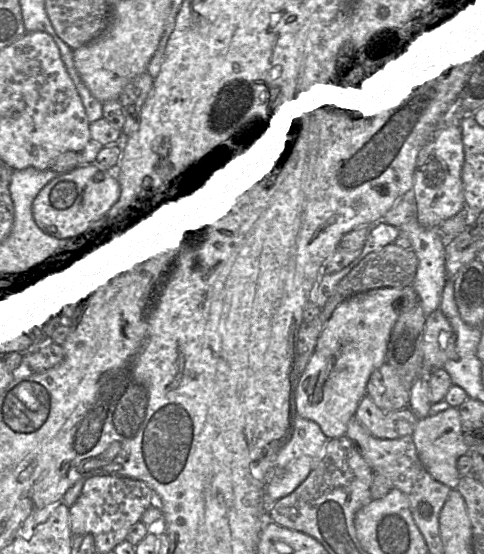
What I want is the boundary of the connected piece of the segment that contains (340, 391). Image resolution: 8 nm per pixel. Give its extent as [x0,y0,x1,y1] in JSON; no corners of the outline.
[295,286,421,438]

